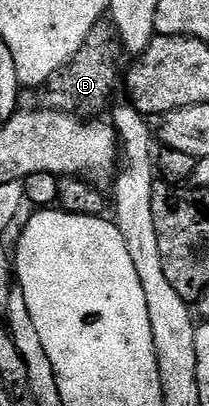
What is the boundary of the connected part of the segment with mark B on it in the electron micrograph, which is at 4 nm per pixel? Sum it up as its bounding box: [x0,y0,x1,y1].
[36,22,122,119]

